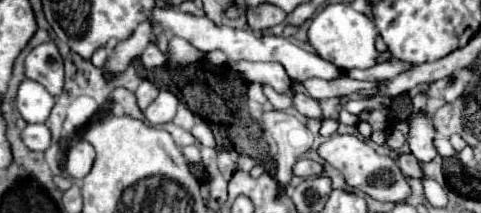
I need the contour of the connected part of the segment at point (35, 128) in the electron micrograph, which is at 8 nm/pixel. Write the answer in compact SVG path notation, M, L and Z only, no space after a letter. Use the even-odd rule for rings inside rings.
M28 124L22 132L22 140L30 150L46 150L52 142L52 134L46 124Z

